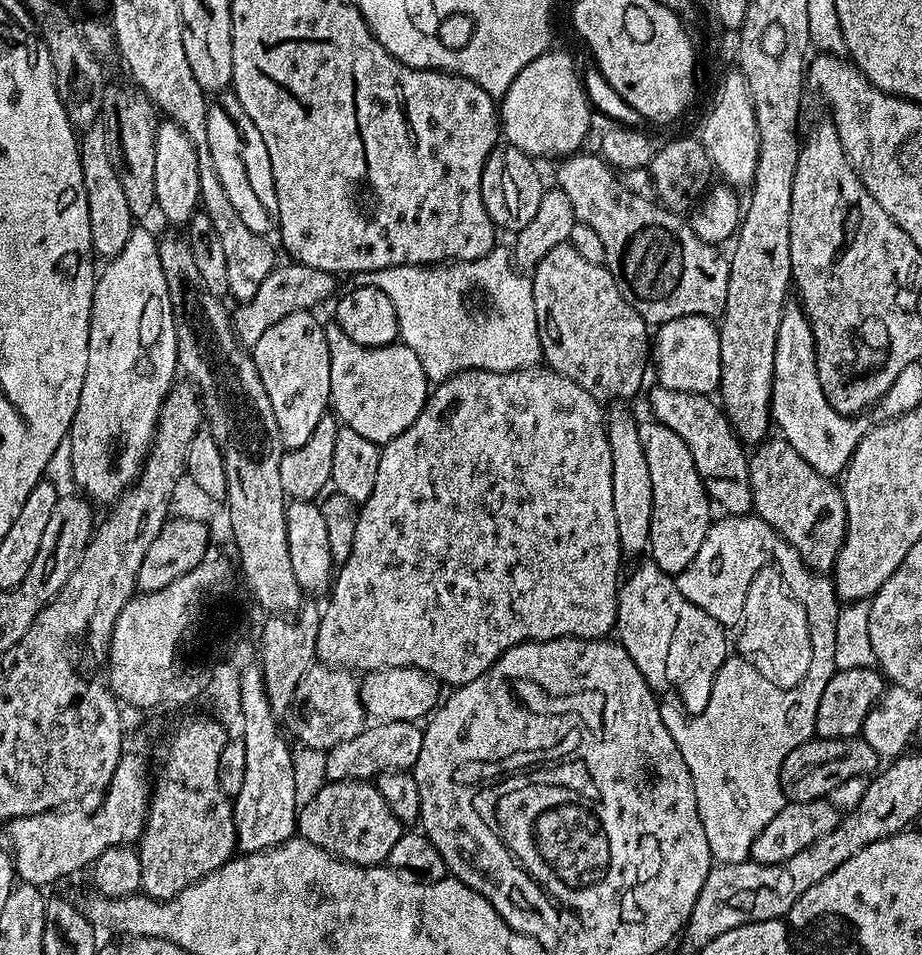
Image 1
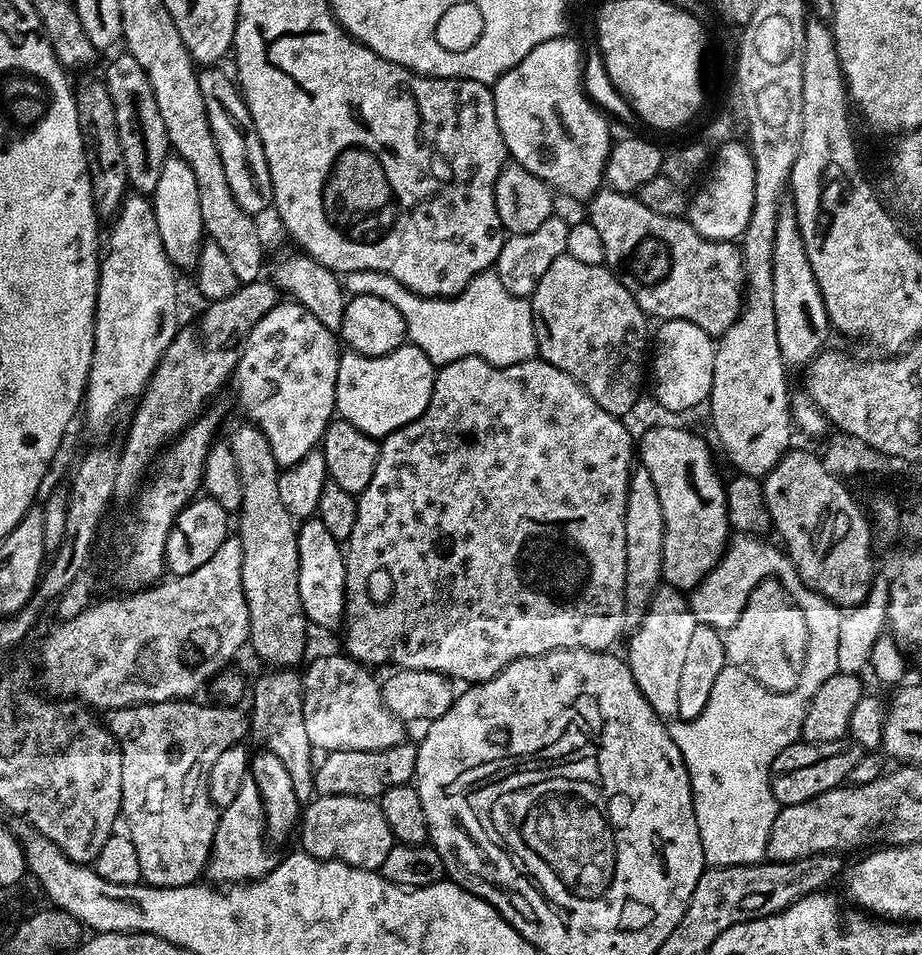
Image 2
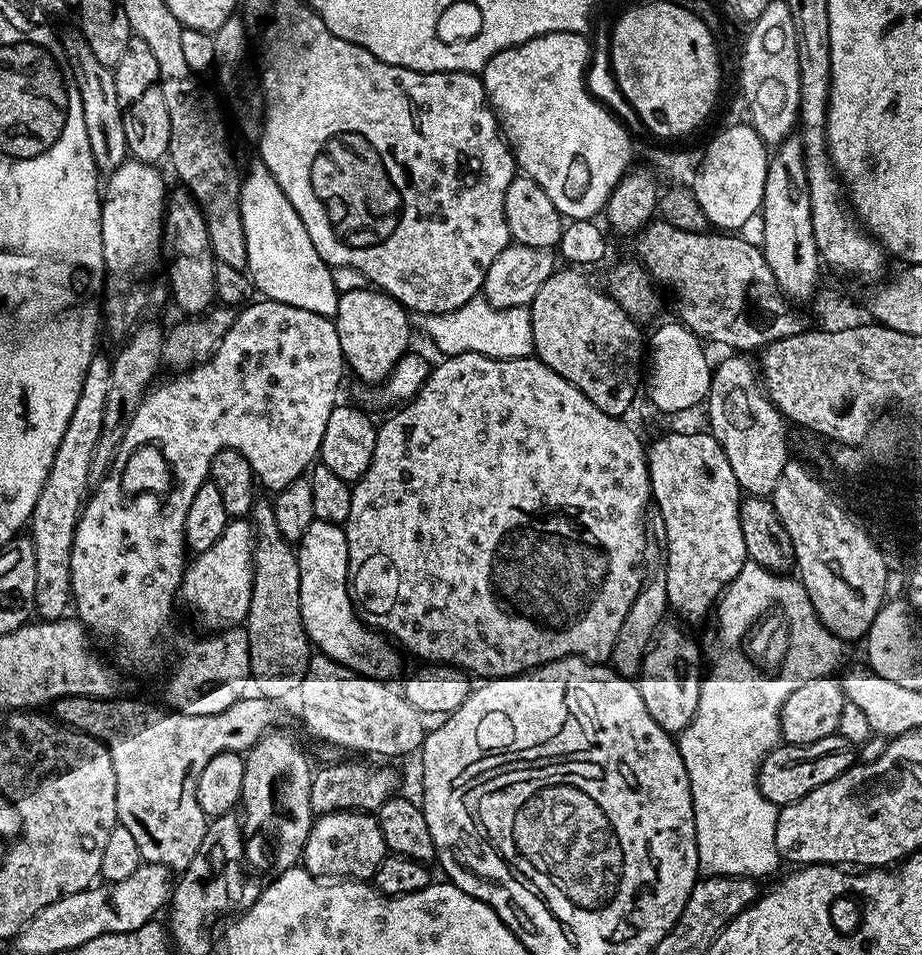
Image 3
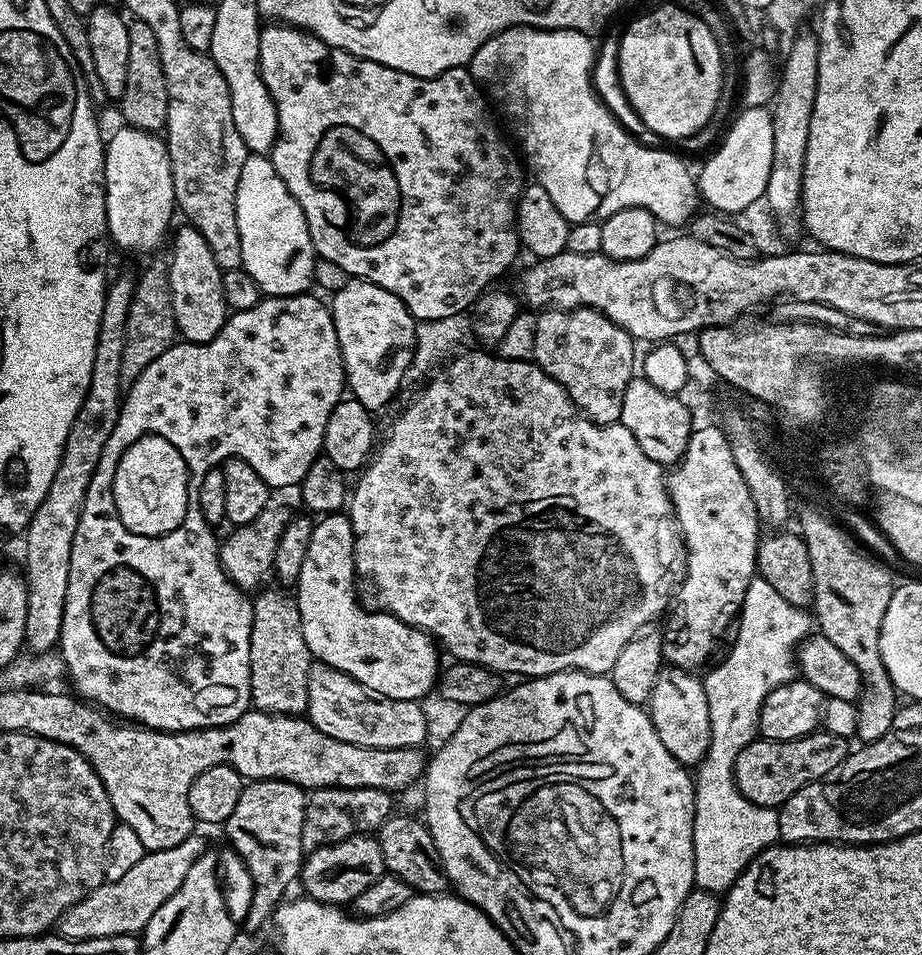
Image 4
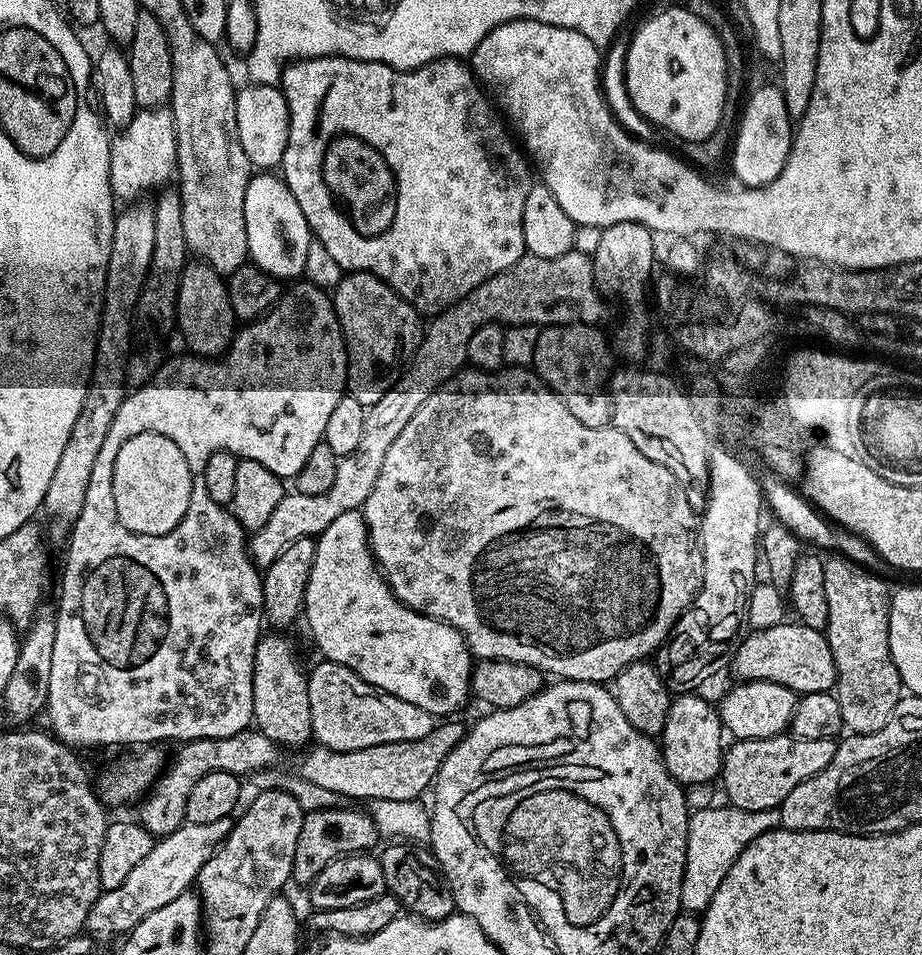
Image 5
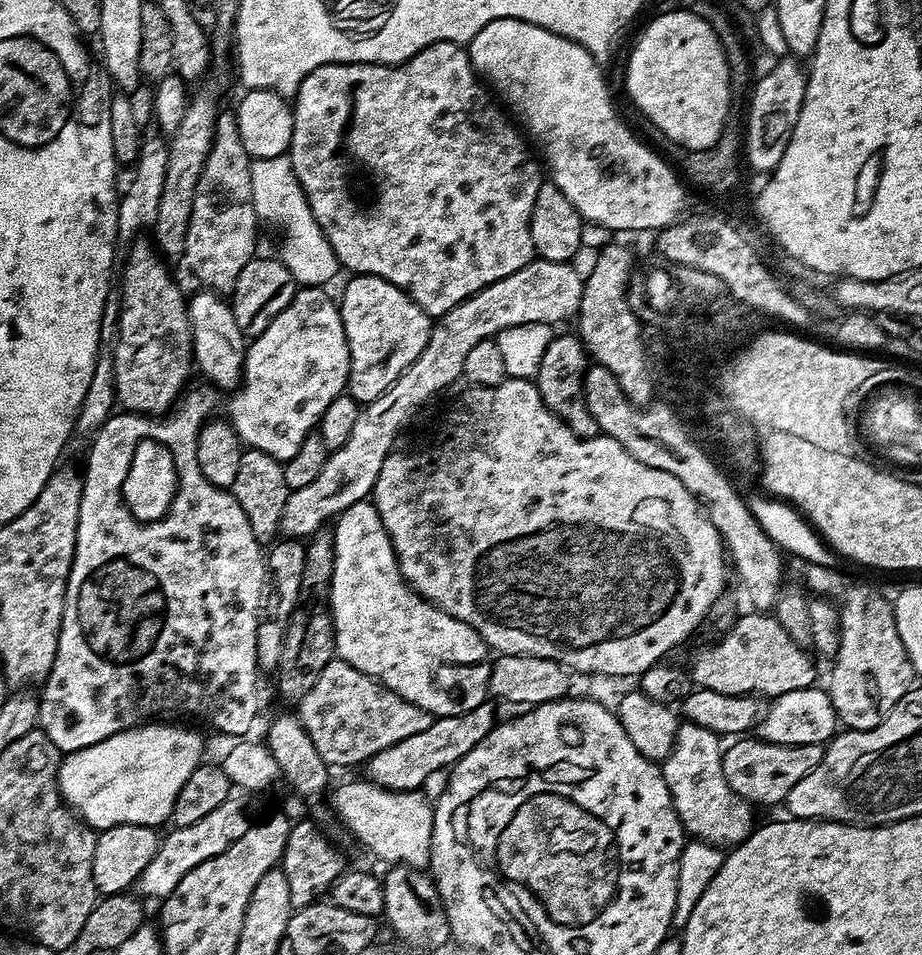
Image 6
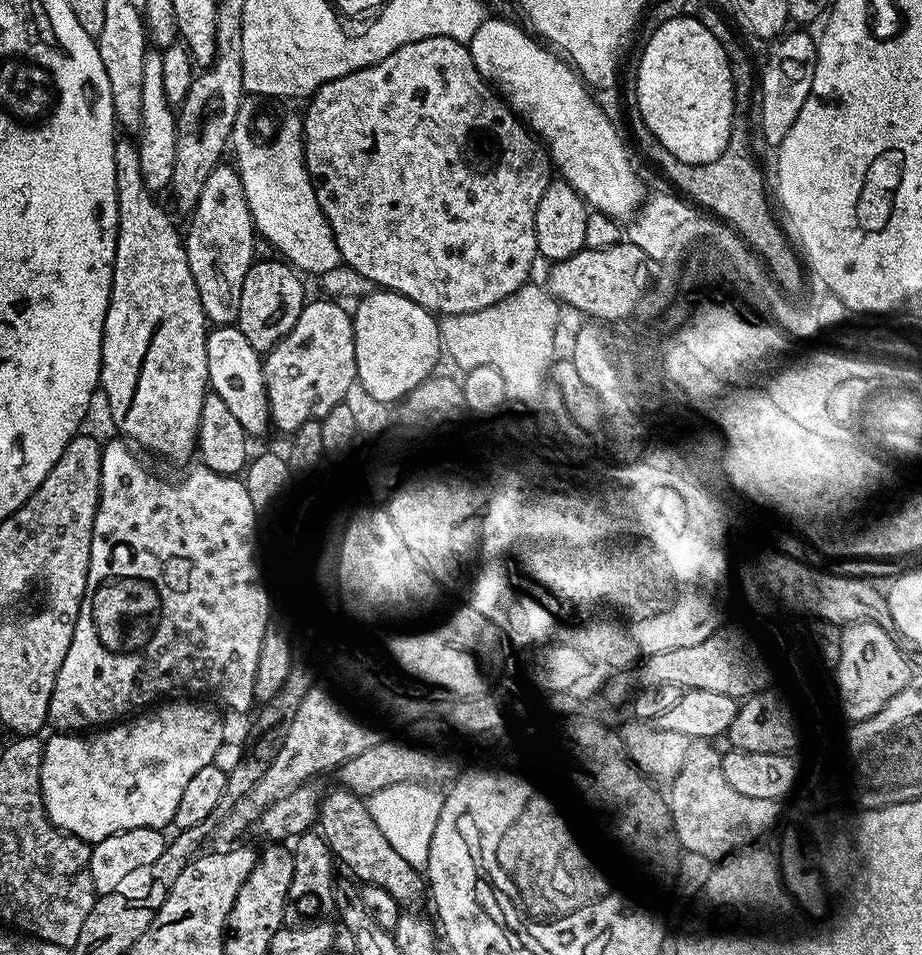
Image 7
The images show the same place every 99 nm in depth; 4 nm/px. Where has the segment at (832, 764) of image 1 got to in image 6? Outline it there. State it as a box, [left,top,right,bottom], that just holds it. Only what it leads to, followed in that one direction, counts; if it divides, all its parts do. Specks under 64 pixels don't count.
[718,738,825,806]

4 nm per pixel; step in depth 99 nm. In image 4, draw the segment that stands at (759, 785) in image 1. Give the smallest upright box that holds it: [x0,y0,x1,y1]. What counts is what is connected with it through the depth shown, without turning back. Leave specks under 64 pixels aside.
[694,578,810,894]

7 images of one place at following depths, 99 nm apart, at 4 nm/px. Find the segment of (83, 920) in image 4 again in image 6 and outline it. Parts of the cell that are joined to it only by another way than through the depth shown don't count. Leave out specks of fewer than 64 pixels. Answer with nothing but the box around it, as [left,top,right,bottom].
[138,798,250,897]

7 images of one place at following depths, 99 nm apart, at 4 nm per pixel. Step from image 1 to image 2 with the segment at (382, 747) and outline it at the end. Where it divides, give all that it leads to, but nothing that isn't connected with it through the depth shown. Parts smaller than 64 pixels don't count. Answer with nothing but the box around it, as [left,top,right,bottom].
[314,742,417,798]

